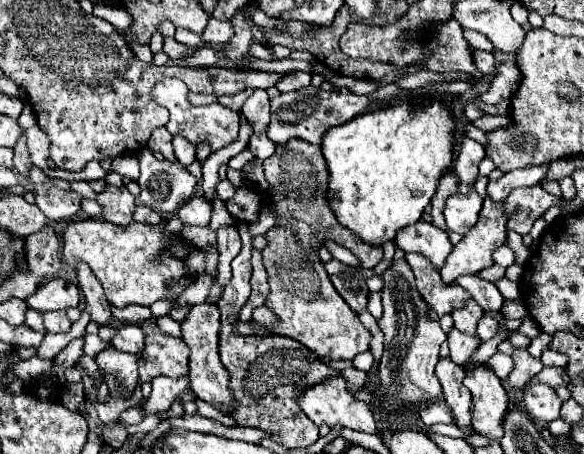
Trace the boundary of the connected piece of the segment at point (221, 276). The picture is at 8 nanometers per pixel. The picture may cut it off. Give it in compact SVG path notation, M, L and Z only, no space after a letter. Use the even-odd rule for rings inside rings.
M235 225L229 227L221 227L217 231L217 249L219 249L219 273L217 273L217 281L221 285L225 285L231 279L231 259L235 259L239 255L241 249L241 239L239 239L239 231Z

